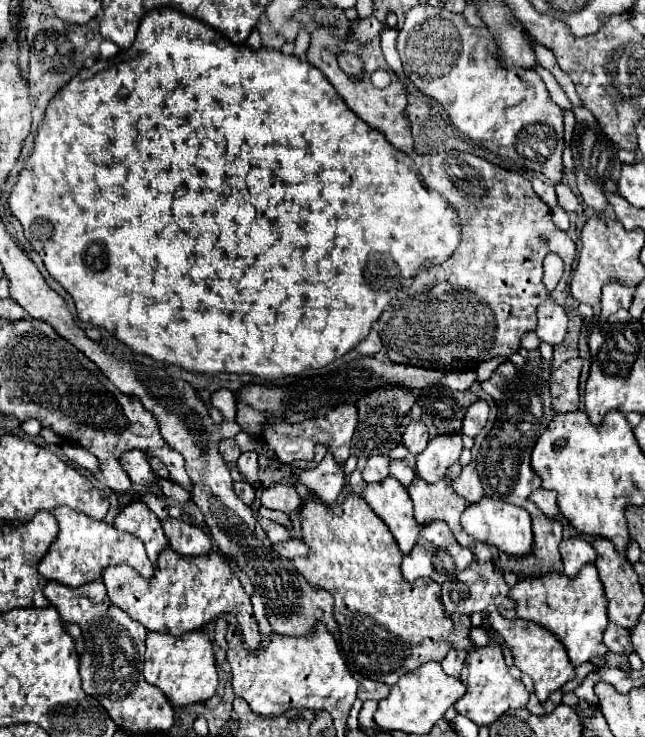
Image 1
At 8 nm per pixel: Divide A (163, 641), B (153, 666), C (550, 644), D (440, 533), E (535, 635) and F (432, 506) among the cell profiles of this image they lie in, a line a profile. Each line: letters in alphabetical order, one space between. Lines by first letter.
A B
C E
D
F

